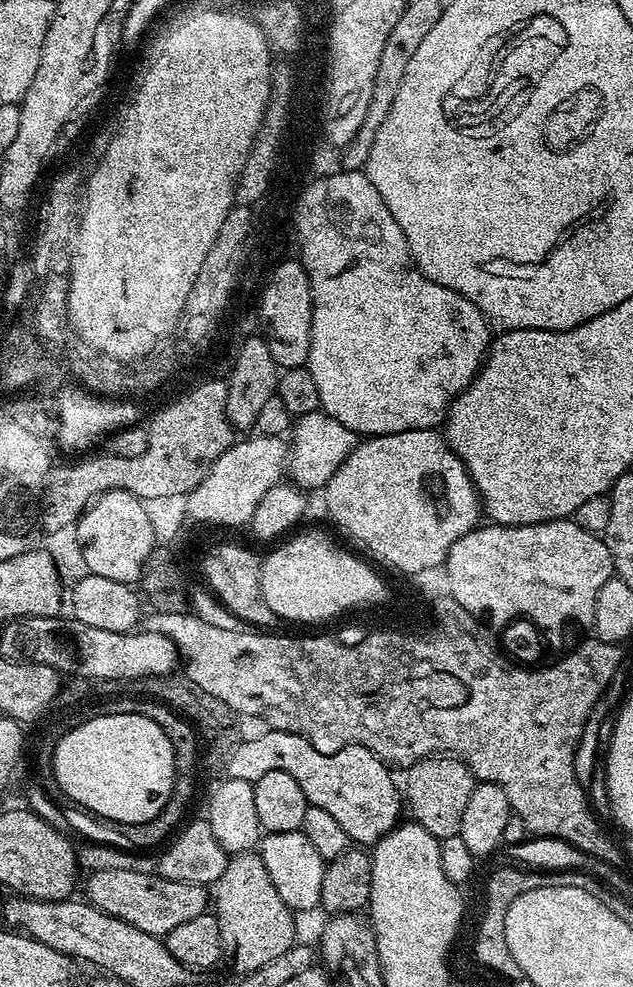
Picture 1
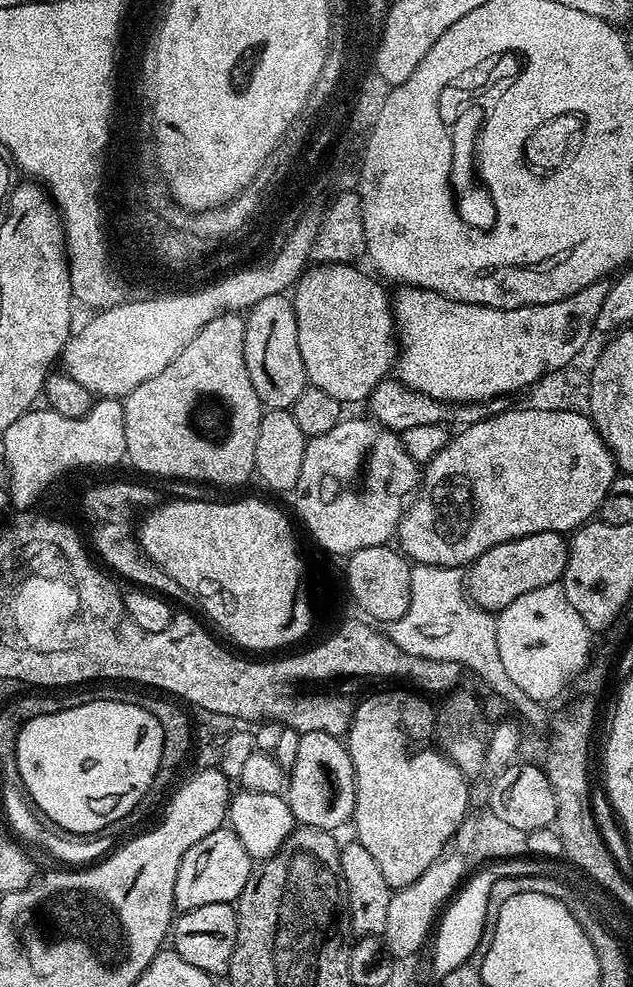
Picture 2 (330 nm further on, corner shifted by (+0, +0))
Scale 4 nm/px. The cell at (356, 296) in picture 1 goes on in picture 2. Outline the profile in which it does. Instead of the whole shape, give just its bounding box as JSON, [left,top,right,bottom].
[391,279,609,404]

